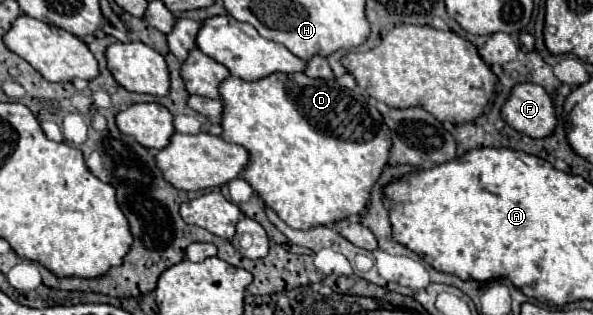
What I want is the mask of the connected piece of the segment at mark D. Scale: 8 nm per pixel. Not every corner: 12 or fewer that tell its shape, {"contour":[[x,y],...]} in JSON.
{"contour":[[228,77],[222,139],[292,229],[364,213],[390,129],[360,89]]}

